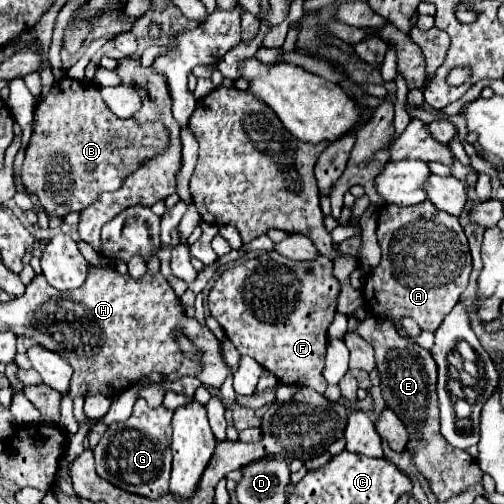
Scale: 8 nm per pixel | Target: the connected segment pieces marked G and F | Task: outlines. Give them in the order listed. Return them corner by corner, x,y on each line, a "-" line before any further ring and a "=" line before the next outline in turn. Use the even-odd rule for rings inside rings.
137,399
131,419
107,425
105,435
93,449
97,475
123,491
147,499
159,499
167,495
171,473
171,417
173,411
167,407
161,405
151,409
143,399
=
271,251
225,269
213,283
207,303
211,315
219,321
241,355
253,357
263,369
271,371
285,385
311,387
317,393
325,393
327,381
323,379
323,363
327,349
327,327
337,311
337,295
339,281
333,277
333,263
327,257
319,255
315,261
307,263
291,261
277,251

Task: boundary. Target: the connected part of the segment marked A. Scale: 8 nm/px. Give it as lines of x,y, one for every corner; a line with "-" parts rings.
423,201
413,207
385,205
379,209
379,217
377,217
377,239
383,249
383,259
381,265
373,269
365,281
363,305
377,319
397,323
401,317
411,317
419,323
421,329
437,331
443,319
447,317
447,313
459,303
459,297
465,291
469,283
469,275
473,271
469,243
463,233
463,227
459,225
459,219
449,217
449,213
435,209
431,201

